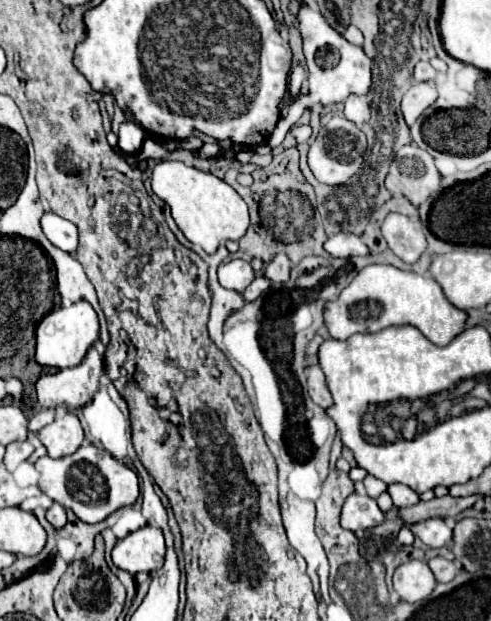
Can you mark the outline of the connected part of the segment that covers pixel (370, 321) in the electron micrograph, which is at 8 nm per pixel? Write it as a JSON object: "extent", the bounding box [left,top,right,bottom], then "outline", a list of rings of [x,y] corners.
{"extent":[323,265,465,347],"outline":[[[369,265],[363,267],[353,281],[341,291],[341,295],[335,301],[329,301],[323,311],[325,325],[331,333],[333,339],[347,339],[353,333],[377,333],[389,325],[415,325],[431,343],[443,347],[447,345],[453,337],[457,337],[465,329],[465,311],[453,307],[447,297],[443,295],[441,285],[431,277],[431,275],[419,275],[413,271],[401,271],[393,265]]]}

